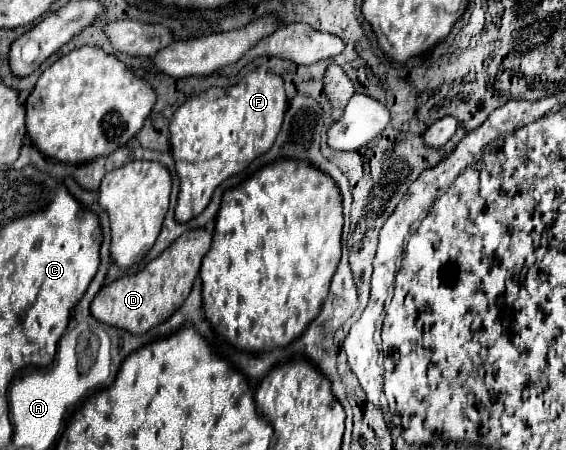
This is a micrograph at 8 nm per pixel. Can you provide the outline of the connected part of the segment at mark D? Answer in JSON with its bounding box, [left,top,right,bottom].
[90,229,212,335]

